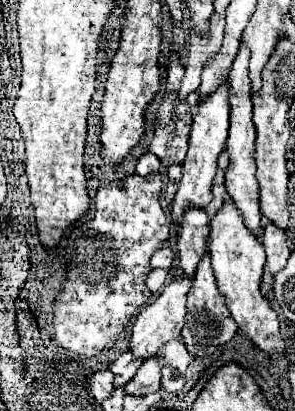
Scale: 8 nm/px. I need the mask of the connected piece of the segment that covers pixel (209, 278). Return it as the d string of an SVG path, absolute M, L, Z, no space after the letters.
M205 255L201 259L201 263L199 263L197 275L193 279L193 285L191 285L189 293L187 293L187 317L185 317L185 327L181 331L183 343L185 343L187 351L191 353L191 357L205 359L205 357L213 355L217 347L221 347L227 341L231 341L235 331L237 331L237 323L231 317L223 295L217 289L217 283L215 283L215 277L213 277L213 269L211 269L211 257Z

